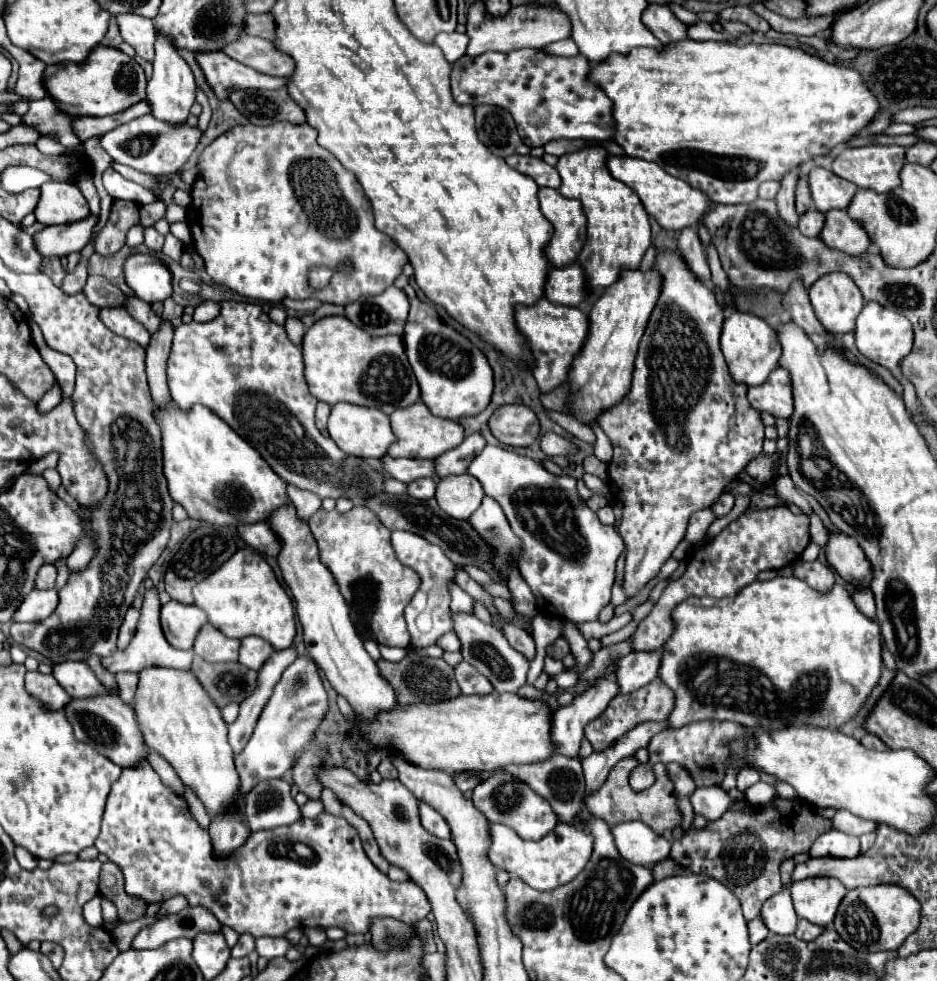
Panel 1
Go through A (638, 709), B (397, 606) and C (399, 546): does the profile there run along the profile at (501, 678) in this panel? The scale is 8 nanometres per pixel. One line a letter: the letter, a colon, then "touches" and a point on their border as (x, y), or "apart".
A: apart
B: apart
C: touches (451, 618)

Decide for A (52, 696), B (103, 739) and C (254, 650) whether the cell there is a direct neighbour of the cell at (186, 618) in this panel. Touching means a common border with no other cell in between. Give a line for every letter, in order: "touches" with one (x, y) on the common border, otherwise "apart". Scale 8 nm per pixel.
A: apart
B: apart
C: apart

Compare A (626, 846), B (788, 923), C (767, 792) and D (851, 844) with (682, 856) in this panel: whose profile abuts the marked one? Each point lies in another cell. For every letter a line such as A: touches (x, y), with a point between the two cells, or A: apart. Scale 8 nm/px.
A: touches (670, 849)
B: touches (767, 899)
C: touches (760, 804)
D: touches (818, 837)

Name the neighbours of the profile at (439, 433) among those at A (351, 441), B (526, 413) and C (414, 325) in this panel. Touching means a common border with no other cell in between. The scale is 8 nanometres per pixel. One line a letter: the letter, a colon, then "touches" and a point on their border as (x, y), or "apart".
A: touches (393, 432)
B: apart
C: touches (434, 415)

